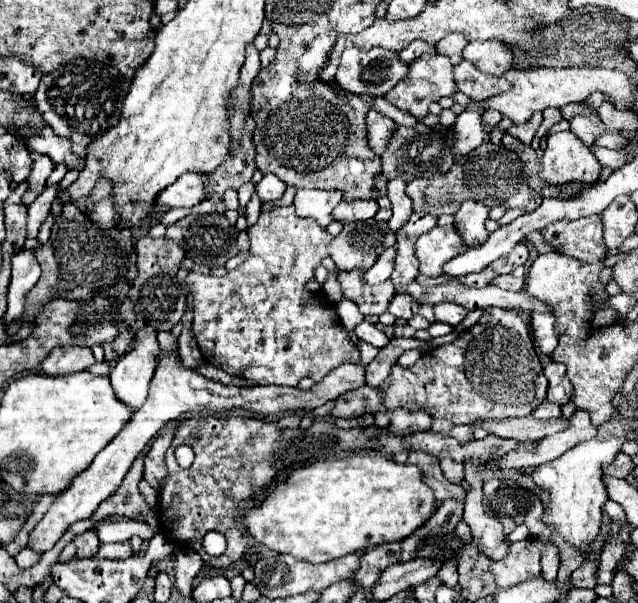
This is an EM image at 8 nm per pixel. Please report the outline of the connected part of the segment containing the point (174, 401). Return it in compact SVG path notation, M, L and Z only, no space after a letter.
M161 331L157 335L157 339L159 339L159 345L167 351L167 355L159 361L159 365L155 369L145 405L133 413L133 417L127 421L127 425L121 429L121 433L93 459L93 463L87 467L87 471L77 475L73 479L71 487L57 495L55 503L49 507L45 517L29 533L27 547L33 549L35 553L41 555L41 553L49 551L61 539L61 535L69 529L69 525L73 525L75 521L89 519L95 513L95 509L99 507L99 503L105 501L107 497L111 497L119 489L131 463L143 451L143 447L151 441L151 437L155 437L155 433L161 427L165 427L173 419L179 419L183 413L187 413L187 411L193 411L193 413L227 411L233 407L245 407L245 409L253 409L263 415L275 415L275 413L287 413L287 411L297 411L297 409L315 409L329 399L337 399L339 395L351 391L351 389L359 389L365 383L365 367L361 363L347 363L347 365L339 365L337 369L333 369L331 375L327 375L321 383L315 383L315 387L309 391L301 391L295 387L275 387L275 385L265 385L265 387L221 385L217 381L211 381L203 375L197 375L197 373L185 369L179 363L179 353L175 353L171 349L171 343L173 343L171 333Z

